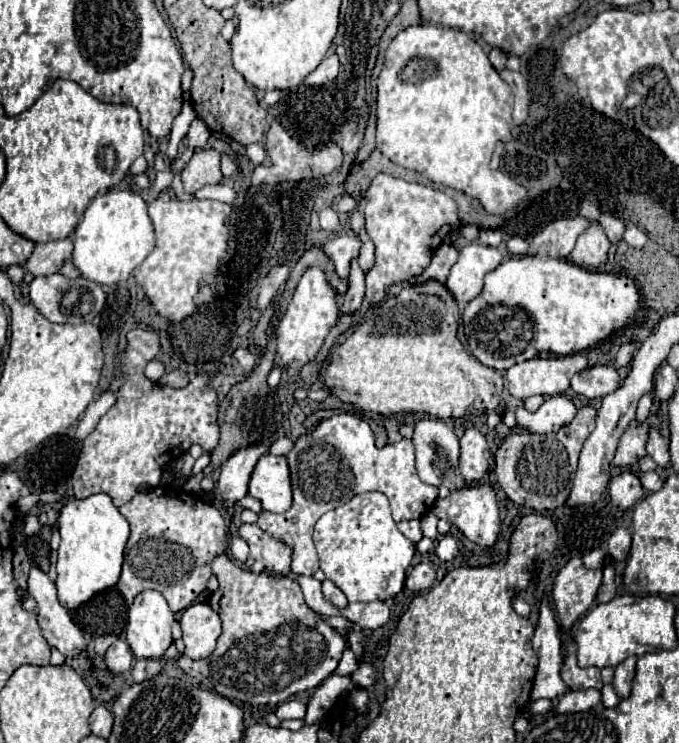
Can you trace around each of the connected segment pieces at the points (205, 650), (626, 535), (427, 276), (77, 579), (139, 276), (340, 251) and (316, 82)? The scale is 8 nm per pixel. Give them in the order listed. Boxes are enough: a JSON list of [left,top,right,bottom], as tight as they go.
[[180,602,222,660],[608,528,630,562],[416,244,458,284],[58,492,130,610],[134,198,232,322],[320,236,362,278],[304,54,340,86]]

